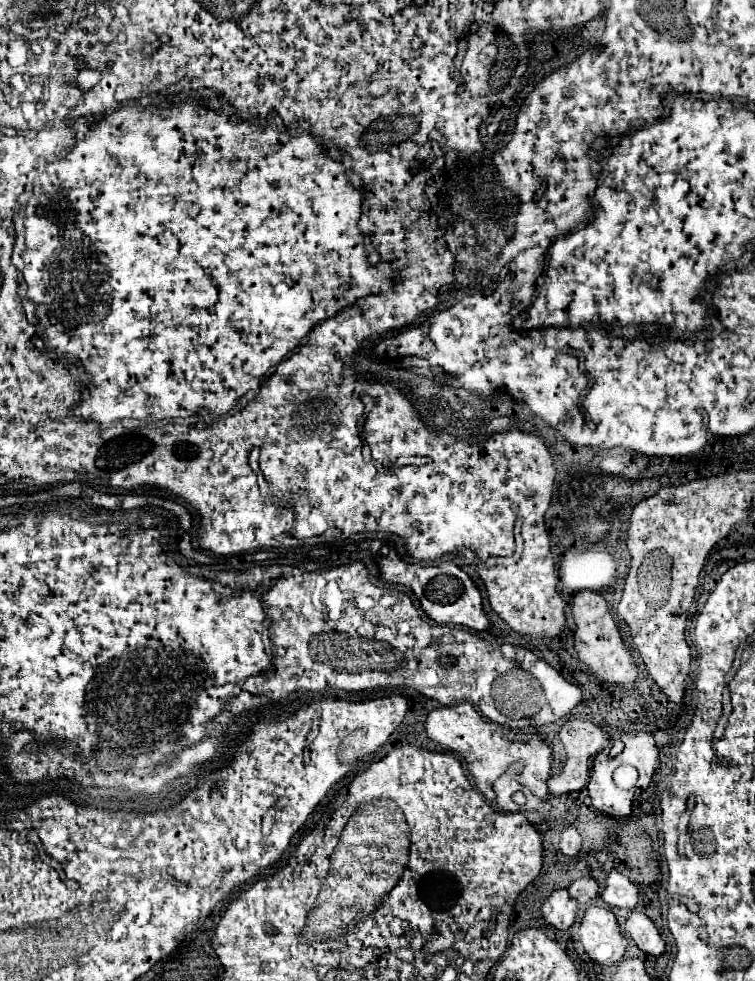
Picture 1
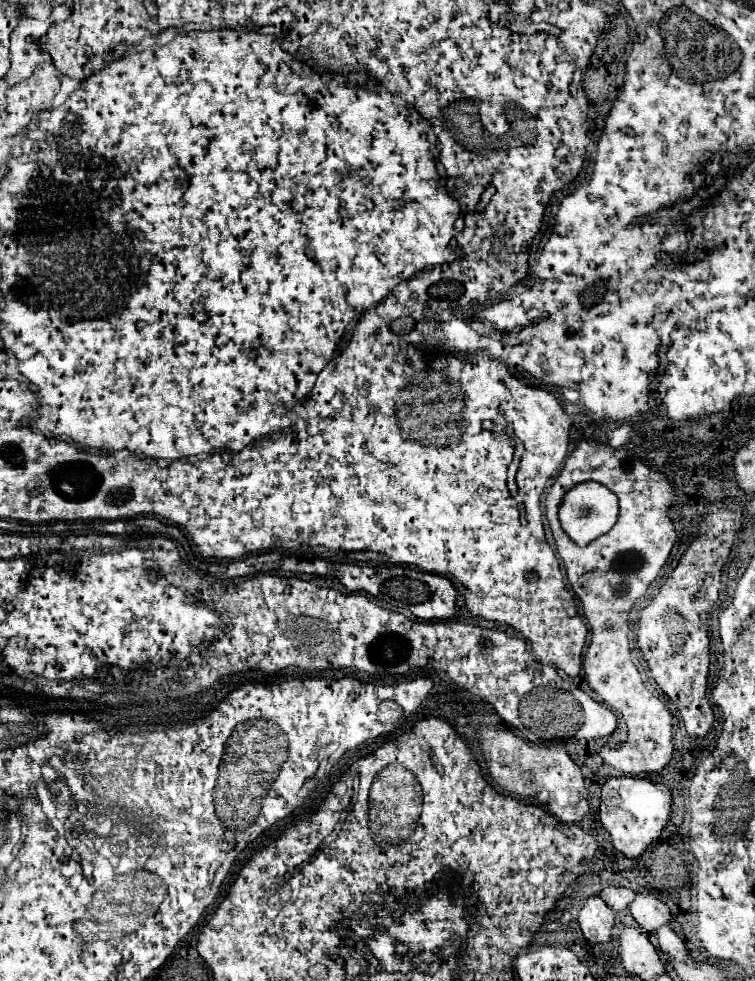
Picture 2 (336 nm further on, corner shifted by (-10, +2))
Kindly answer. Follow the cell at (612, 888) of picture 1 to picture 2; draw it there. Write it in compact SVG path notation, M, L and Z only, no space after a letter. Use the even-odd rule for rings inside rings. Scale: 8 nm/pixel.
M636 893L636 899L630 903L630 913L632 917L648 931L656 931L660 925L670 921L670 909L656 899L654 895L648 893Z

